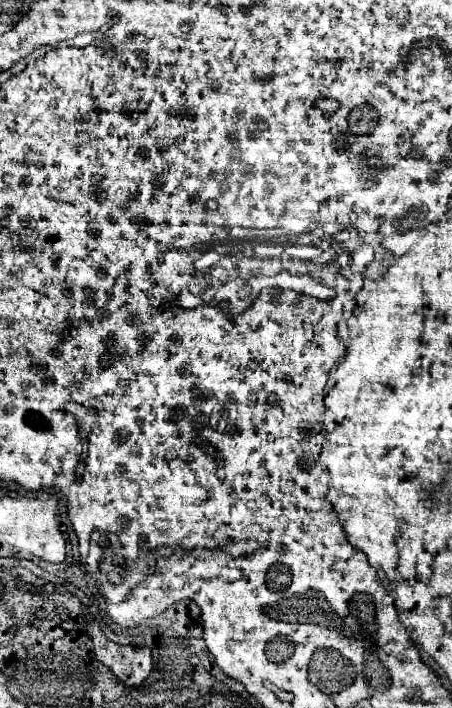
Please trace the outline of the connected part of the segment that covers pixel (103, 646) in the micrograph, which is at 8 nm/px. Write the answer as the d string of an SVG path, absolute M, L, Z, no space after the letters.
M91 629L89 631L93 639L93 653L95 657L107 665L121 683L127 685L141 685L151 669L153 669L153 657L151 657L151 647L143 645L117 645L105 637L101 629Z

